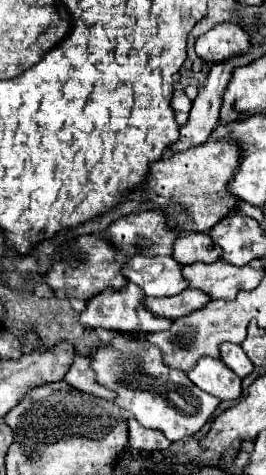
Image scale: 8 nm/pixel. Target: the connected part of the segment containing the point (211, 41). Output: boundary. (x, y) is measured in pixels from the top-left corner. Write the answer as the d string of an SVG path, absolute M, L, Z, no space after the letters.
M218 25L196 41L196 53L208 65L222 63L248 49L250 37L238 25Z

